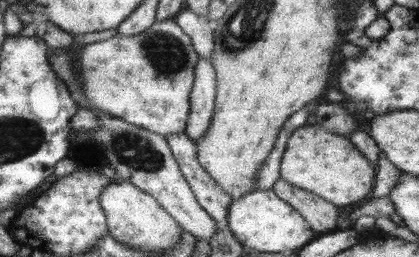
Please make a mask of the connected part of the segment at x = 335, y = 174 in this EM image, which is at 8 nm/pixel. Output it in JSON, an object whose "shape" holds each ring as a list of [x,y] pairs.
{"shape":[[[311,122],[296,129],[288,139],[280,178],[342,207],[362,201],[370,195],[374,185],[374,167],[367,156],[362,155],[346,137],[334,135]]]}

